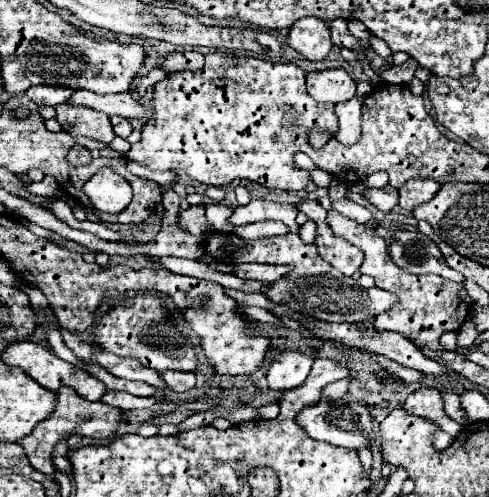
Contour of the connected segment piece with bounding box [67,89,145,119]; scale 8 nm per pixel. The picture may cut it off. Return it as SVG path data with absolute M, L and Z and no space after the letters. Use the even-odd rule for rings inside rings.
M77 89L73 97L67 101L69 105L87 105L95 111L103 111L105 115L121 115L121 117L135 117L141 119L145 115L145 109L139 101L135 101L129 93L117 93L117 95L97 95L85 89Z

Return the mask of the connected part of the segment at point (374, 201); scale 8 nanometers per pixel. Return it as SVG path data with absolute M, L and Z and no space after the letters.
M385 185L381 189L367 189L365 197L371 205L375 205L379 211L391 211L397 205L399 191L391 185Z

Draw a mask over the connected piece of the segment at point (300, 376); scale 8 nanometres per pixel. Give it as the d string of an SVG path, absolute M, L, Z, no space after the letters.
M287 349L275 355L273 363L267 369L267 381L269 387L275 391L293 389L301 385L313 365L313 355L307 355L299 349Z

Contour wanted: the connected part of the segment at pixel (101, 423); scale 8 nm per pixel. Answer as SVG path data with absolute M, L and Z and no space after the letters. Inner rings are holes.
M59 387L55 397L57 397L57 405L55 405L51 417L45 419L45 421L39 421L27 437L17 441L21 447L25 447L25 455L31 463L31 467L37 469L39 473L45 473L45 475L51 475L51 477L55 475L55 467L51 463L51 451L53 451L53 445L57 441L67 439L73 433L83 435L83 437L95 437L95 439L111 439L115 435L119 419L121 419L119 409L115 409L111 405L105 405L101 401L95 401L95 403L93 401L83 401L75 393L75 389L71 389L71 387Z

